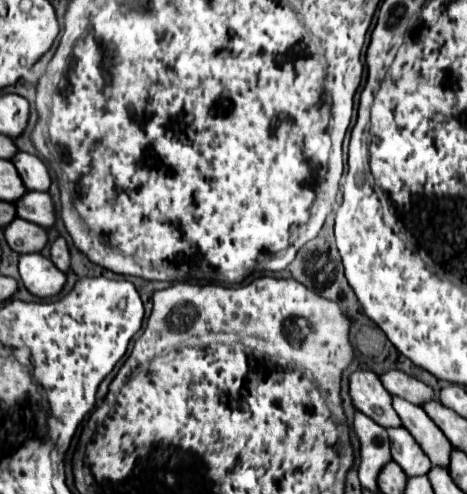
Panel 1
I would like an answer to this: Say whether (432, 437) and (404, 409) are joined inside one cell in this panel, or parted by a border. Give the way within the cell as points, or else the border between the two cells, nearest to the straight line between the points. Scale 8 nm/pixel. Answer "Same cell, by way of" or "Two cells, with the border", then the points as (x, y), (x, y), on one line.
Same cell, by way of (420, 422)

